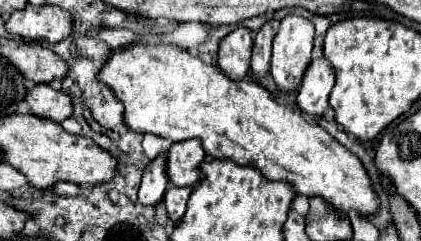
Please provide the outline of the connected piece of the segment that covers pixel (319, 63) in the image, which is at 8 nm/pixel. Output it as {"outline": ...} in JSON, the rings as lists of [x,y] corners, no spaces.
{"outline":[[[326,57],[312,59],[302,77],[296,97],[300,111],[304,111],[308,117],[324,115],[332,87],[334,87],[334,67],[330,65],[330,61]]]}

